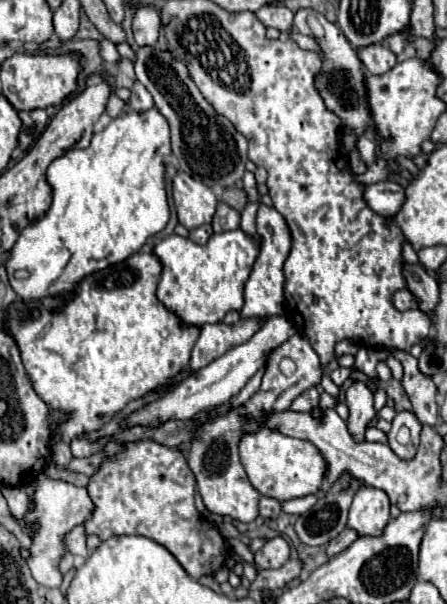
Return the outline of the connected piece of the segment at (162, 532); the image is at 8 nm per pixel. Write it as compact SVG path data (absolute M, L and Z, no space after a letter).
M137 441L129 443L125 451L117 453L115 459L103 461L99 473L91 477L89 495L95 503L95 511L89 521L85 521L87 535L95 533L101 539L109 539L111 535L143 535L149 537L171 551L171 555L183 565L183 569L199 579L203 575L213 575L225 561L225 539L219 529L209 523L195 509L195 477L187 467L183 453L177 447L167 447L157 441Z

